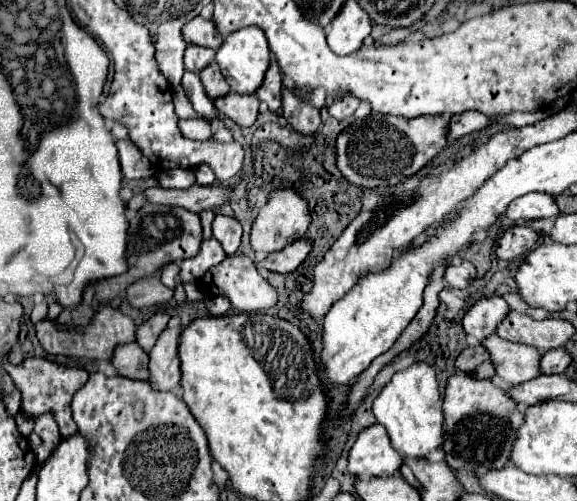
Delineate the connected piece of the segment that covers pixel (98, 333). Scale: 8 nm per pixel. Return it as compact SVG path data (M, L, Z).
M101 306L99 312L95 314L93 322L81 330L59 330L55 322L51 320L41 320L35 326L37 340L41 348L47 354L63 354L63 356L73 356L73 358L87 358L87 360L111 360L115 346L135 342L135 322L121 314L119 310L113 310L111 306Z

